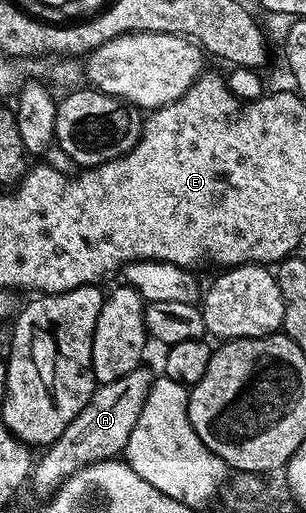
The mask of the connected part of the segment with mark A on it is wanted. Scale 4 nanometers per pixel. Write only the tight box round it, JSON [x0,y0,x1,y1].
[29,366,153,497]

